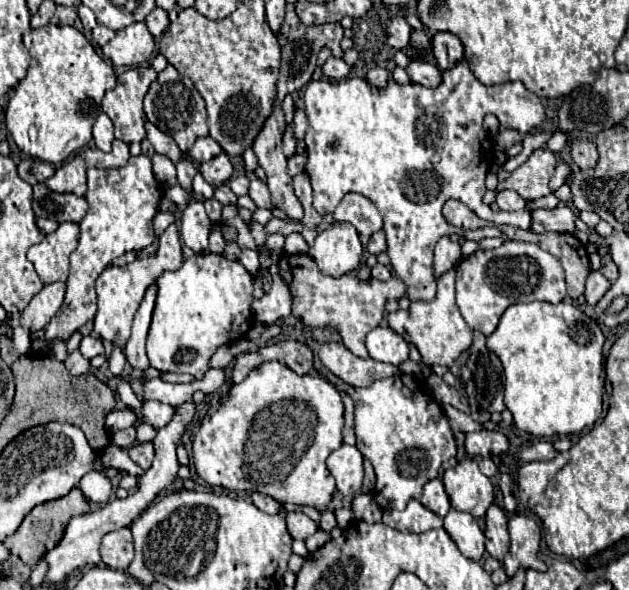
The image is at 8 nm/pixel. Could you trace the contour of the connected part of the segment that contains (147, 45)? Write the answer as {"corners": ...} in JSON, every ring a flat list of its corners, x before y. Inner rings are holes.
{"corners":[[143,21,117,31,115,37,103,45,105,57,109,57,115,67,137,67,149,61,153,49,155,39]]}

